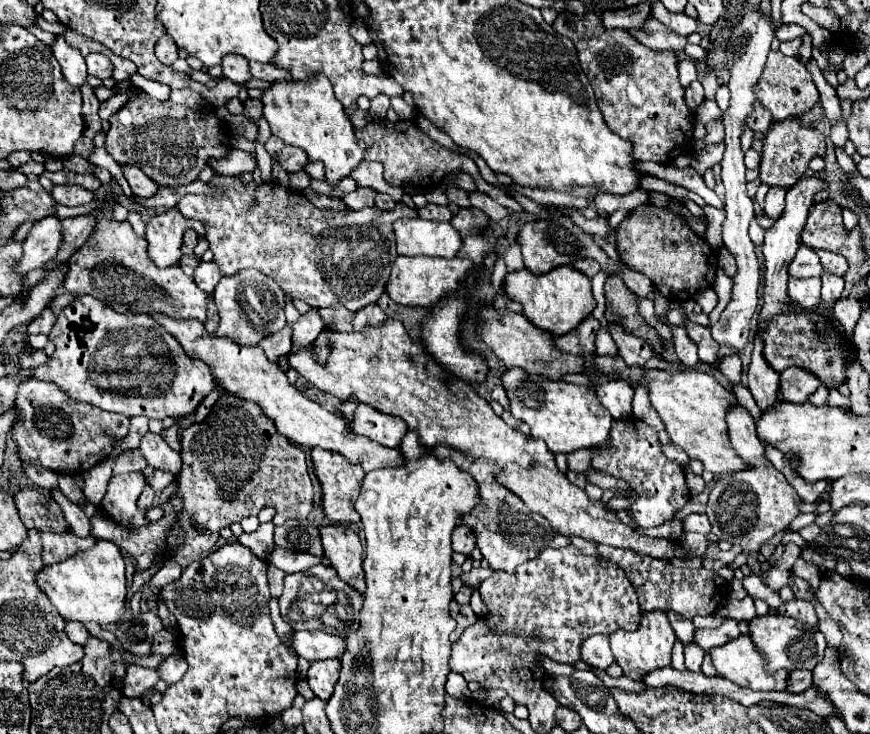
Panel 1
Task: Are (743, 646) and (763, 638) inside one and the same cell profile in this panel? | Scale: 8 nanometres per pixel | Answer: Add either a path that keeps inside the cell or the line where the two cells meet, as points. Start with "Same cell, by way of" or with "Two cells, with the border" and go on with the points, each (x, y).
Two cells, with the border (748, 634), (751, 635), (755, 649), (760, 653), (760, 656), (763, 656), (764, 670), (766, 672), (770, 674), (775, 674), (780, 670), (790, 672)

